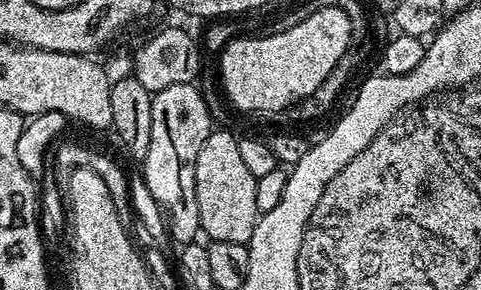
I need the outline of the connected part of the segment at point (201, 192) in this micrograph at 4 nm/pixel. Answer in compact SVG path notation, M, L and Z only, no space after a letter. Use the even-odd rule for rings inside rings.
M211 130L208 141L200 149L196 156L196 209L200 209L201 234L207 235L207 240L219 243L220 241L236 241L249 244L252 233L256 229L260 218L256 209L256 185L257 179L244 166L240 158L239 136L230 131Z

